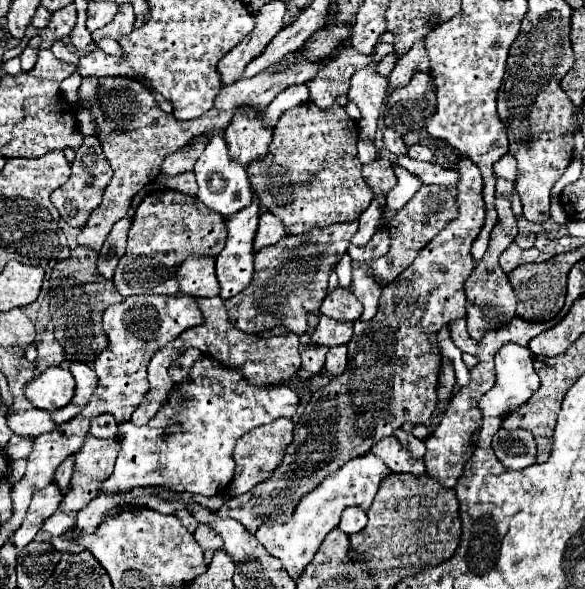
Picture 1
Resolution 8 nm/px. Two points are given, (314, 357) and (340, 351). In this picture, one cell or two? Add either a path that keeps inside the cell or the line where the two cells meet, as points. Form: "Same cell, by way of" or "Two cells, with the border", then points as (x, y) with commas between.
Two cells, with the border (322, 374), (326, 354), (328, 353), (329, 347)

